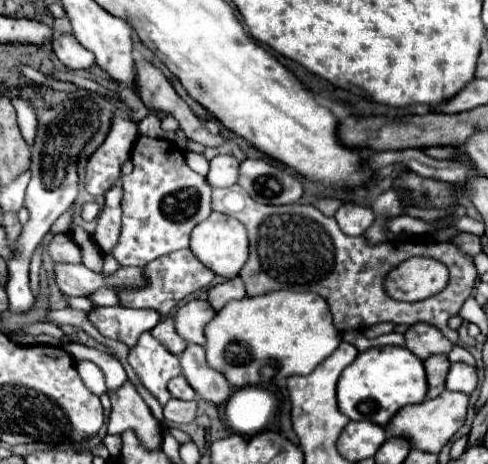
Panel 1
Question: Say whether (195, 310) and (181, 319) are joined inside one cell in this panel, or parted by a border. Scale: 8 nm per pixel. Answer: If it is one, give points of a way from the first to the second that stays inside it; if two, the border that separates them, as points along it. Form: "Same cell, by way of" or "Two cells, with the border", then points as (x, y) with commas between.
Same cell, by way of (189, 318)

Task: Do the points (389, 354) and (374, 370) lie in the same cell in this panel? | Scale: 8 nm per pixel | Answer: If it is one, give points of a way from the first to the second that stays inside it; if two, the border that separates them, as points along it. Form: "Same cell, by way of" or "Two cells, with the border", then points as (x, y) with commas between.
Same cell, by way of (381, 362)

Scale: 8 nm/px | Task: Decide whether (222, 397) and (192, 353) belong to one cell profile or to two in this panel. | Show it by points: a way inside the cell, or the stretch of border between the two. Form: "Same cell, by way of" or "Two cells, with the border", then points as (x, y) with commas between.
Same cell, by way of (200, 380)

